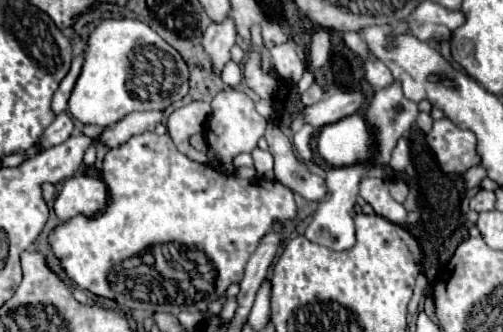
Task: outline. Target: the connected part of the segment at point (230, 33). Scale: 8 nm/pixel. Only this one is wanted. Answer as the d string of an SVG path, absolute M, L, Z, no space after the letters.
M227 16L223 22L211 22L209 28L203 34L203 48L213 58L215 72L221 72L223 66L229 62L231 46L235 44L237 28L231 16Z

